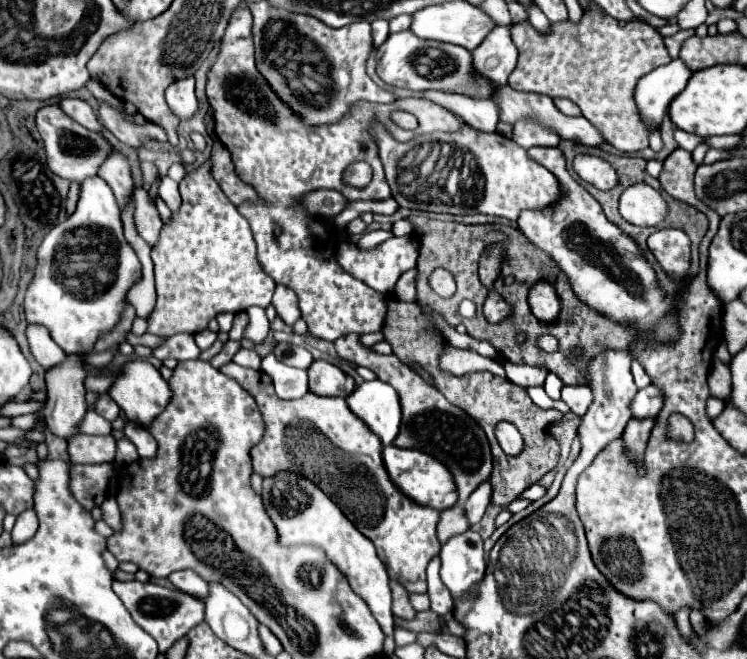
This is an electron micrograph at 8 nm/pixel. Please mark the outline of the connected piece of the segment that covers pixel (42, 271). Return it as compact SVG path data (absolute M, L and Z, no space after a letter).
M100 177L86 179L86 183L80 185L80 201L74 211L64 223L58 223L42 241L38 249L38 267L32 283L26 289L24 297L24 313L26 321L30 325L44 325L52 339L62 347L66 355L88 355L94 349L94 343L108 331L112 331L122 311L128 303L126 295L134 283L142 279L142 265L130 247L130 243L122 235L122 221L120 221L120 209L116 205L116 199L108 187L108 183Z

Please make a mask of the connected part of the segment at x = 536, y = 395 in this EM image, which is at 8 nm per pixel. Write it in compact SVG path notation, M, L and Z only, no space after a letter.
M530 387L530 389L528 389L528 395L530 395L530 399L532 399L538 407L542 407L542 409L558 409L558 411L562 411L564 415L570 413L570 407L568 407L564 401L554 401L554 399L550 399L542 387Z

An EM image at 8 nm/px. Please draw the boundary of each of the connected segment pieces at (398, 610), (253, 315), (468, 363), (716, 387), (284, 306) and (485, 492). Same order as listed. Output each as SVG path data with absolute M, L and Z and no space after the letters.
M390 581L390 589L392 589L392 615L406 619L406 621L414 619L416 611L410 607L408 591L398 581Z
M250 307L248 309L248 327L244 331L244 339L250 339L252 343L260 345L266 341L268 335L268 319L262 307Z
M448 347L446 353L440 359L442 369L450 371L450 373L470 373L470 371L490 371L494 375L502 375L504 373L504 365L496 359L490 357L482 357L476 351L466 351L466 349L458 349L458 347Z
M714 360L708 376L710 394L718 398L728 398L731 392L730 365Z
M282 285L276 287L272 305L276 307L278 317L280 317L284 323L296 323L296 321L300 319L300 315L302 315L302 313L300 313L300 307L298 307L298 297L296 297L290 289L286 289L286 287L282 287Z
M484 481L484 483L468 497L468 501L466 501L466 505L464 505L464 507L466 507L466 517L468 517L470 525L480 523L486 507L490 505L490 499L492 499L492 485L490 485L490 481Z

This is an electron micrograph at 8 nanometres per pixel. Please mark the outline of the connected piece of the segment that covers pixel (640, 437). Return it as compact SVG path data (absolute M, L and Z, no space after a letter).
M632 419L628 425L626 425L626 431L622 435L624 439L624 445L626 445L626 451L634 457L634 459L640 459L644 449L646 449L646 441L650 437L650 431L654 427L654 421L656 419Z

